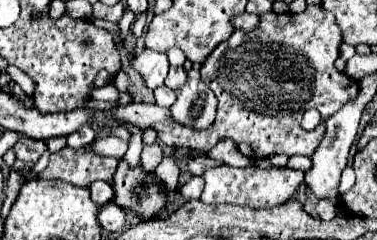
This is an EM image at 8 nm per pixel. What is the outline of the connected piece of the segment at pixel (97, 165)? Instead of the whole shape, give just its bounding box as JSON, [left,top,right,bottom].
[18,145,118,187]

